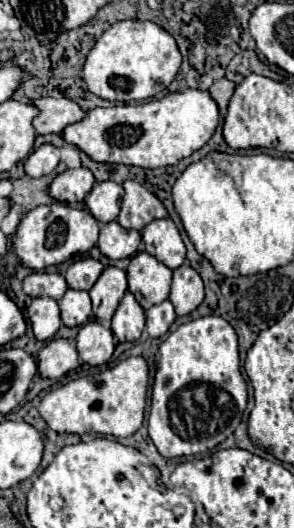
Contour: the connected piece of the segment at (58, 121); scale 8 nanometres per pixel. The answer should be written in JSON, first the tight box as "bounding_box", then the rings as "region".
{"bounding_box":[32,98,84,134],"region":[[[36,98],[32,104],[38,108],[38,116],[32,120],[38,134],[60,134],[68,124],[78,122],[84,110],[68,98]]]}

